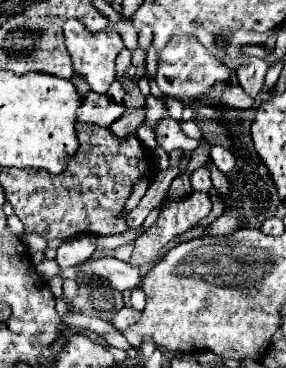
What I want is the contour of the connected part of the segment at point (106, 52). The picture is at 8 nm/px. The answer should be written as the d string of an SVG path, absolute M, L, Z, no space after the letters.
M69 19L64 24L64 37L66 37L68 53L74 63L74 73L86 79L91 91L106 94L112 81L116 79L116 70L112 70L112 67L115 65L116 57L124 48L120 33L110 26L92 32L80 21Z

